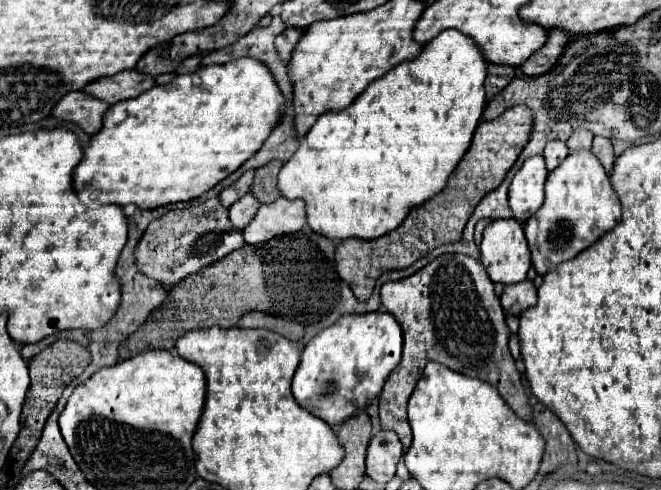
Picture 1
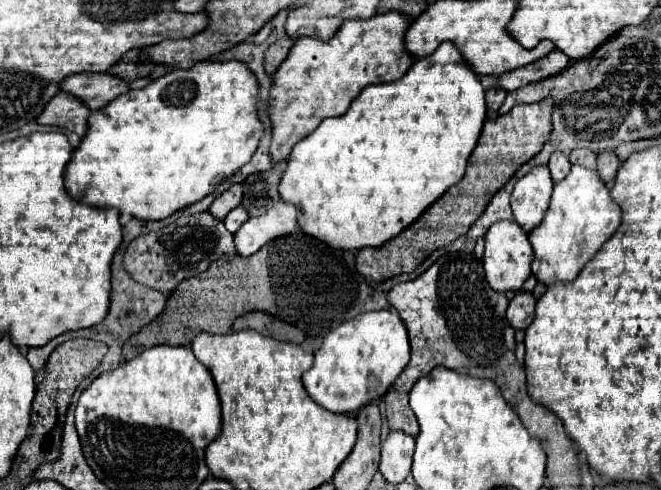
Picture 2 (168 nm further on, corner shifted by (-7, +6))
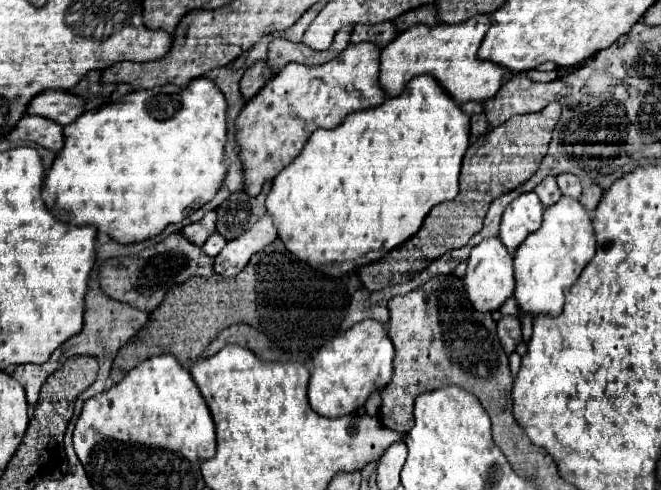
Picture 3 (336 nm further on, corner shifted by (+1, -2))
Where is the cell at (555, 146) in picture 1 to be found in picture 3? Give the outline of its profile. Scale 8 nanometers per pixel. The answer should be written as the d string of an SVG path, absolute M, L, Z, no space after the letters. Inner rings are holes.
M547 176L537 188L535 188L537 196L541 198L543 206L549 206L549 204L555 204L561 196L561 190L557 188L557 182L555 182L555 176Z

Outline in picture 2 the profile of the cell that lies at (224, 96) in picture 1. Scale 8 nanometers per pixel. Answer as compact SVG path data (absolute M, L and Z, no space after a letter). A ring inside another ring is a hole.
M205 60L205 62L197 62L189 70L171 70L169 74L149 82L141 90L129 90L129 92L117 96L105 108L93 110L89 114L89 118L87 118L87 132L85 132L81 144L73 150L71 160L67 162L67 168L65 168L65 174L63 174L65 176L65 188L67 188L69 196L75 198L77 202L87 204L87 206L117 208L121 214L129 214L129 216L133 216L137 220L145 220L145 222L163 220L163 218L175 214L177 210L183 210L187 206L203 200L221 182L231 178L243 164L247 164L251 160L251 156L255 154L255 150L257 150L257 144L259 144L259 140L263 136L263 124L257 118L257 92L259 92L257 80L255 80L255 76L251 74L251 70L245 64L241 64L241 62L209 62L209 60Z

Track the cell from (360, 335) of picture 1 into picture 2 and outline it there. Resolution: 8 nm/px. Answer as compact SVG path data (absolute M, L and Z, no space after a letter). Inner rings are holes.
M379 310L379 312L365 312L361 316L355 316L353 320L347 320L345 324L337 326L333 332L329 332L323 338L321 348L315 352L315 364L311 370L303 374L303 384L309 396L329 412L357 412L361 406L381 398L389 386L395 382L395 378L403 372L403 368L409 362L409 340L407 330L397 316L397 312L391 310Z

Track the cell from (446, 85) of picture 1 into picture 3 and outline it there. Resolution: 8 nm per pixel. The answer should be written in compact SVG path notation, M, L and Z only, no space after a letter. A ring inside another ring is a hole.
M421 74L421 76L415 76L413 80L409 80L399 96L387 98L381 106L353 112L353 114L345 116L345 120L333 130L315 130L311 134L311 138L305 142L299 156L293 158L293 164L287 164L275 176L271 192L267 194L267 212L277 222L279 238L283 240L283 244L287 246L289 252L293 252L299 260L309 262L313 268L317 268L325 274L341 276L353 268L365 266L373 260L379 260L385 252L403 244L407 238L411 238L421 228L425 216L429 214L429 210L435 204L445 202L445 200L453 200L457 196L457 192L459 192L459 184L457 184L459 168L461 168L461 160L463 160L463 154L467 148L469 148L469 116L461 110L461 106L443 90L443 86L431 74Z

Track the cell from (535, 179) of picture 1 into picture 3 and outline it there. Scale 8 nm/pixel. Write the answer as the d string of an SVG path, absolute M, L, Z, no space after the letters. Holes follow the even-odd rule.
M523 192L505 208L499 236L511 254L531 232L541 226L541 214L543 204L535 192Z

